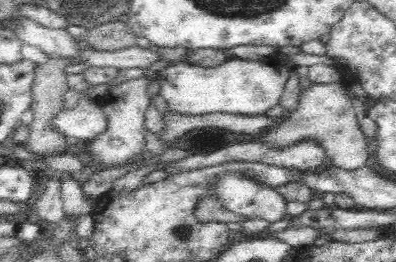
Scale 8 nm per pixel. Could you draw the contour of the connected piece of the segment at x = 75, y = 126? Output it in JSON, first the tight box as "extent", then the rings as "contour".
{"extent":[52,97,109,141],"contour":[[[82,97],[75,108],[61,109],[52,120],[52,124],[65,137],[78,138],[82,141],[95,140],[101,134],[109,132],[106,112],[98,101]]]}

